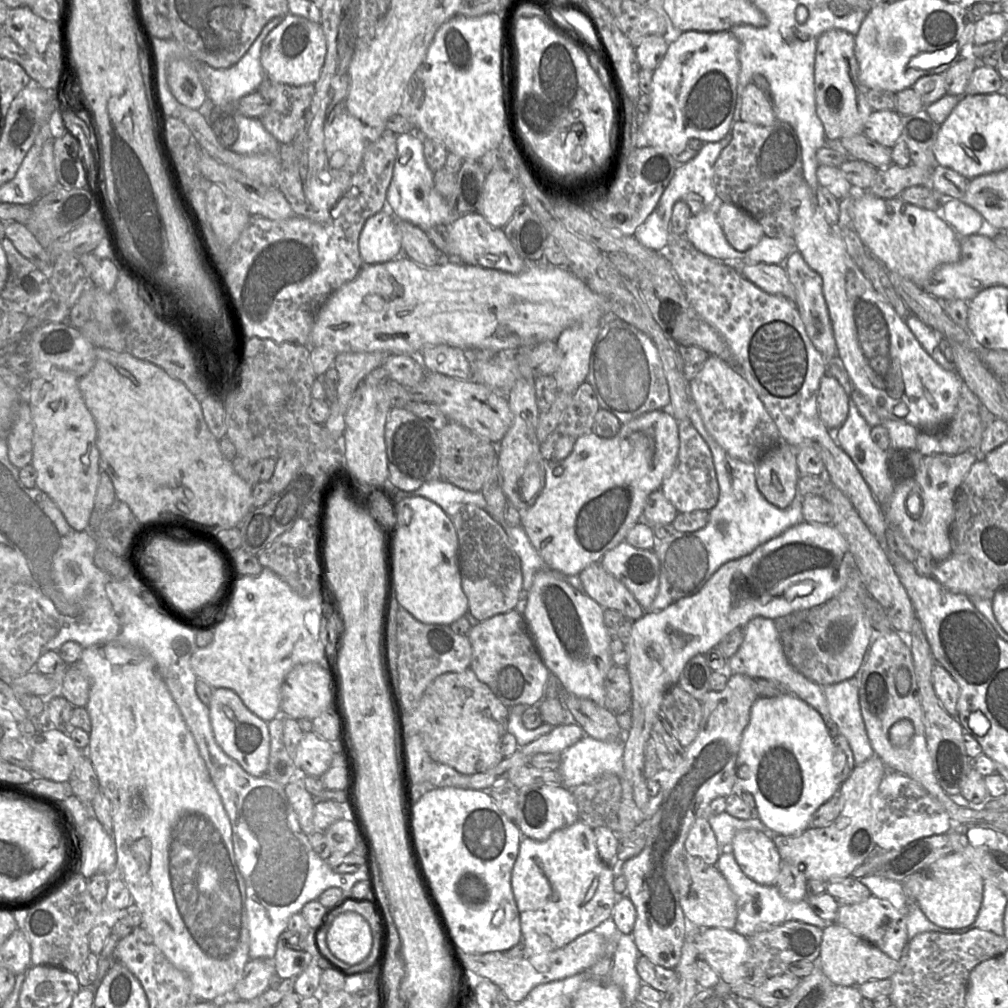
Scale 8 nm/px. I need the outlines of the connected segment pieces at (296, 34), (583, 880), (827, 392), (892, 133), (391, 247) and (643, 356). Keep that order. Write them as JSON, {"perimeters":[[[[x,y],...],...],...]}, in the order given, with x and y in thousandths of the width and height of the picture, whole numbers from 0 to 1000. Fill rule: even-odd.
{"perimeters":[[[[286,14],[261,41],[258,62],[264,76],[289,85],[312,84],[321,64],[324,45],[319,26]]],[[[572,813],[569,817],[563,820],[550,824],[542,833],[539,834],[532,834],[519,829],[515,837],[515,845],[507,867],[507,880],[516,909],[518,935],[521,938],[520,950],[525,951],[529,948],[556,941],[574,929],[589,923],[596,916],[606,911],[609,899],[614,890],[609,884],[608,875],[609,869],[606,860],[599,856],[599,854],[594,850],[589,821],[583,819],[576,813]]],[[[822,370],[813,377],[811,402],[813,414],[822,427],[831,426],[839,418],[841,394],[830,376]]],[[[889,109],[866,110],[856,134],[879,146],[886,146],[894,134],[894,114]]],[[[385,207],[364,217],[356,234],[356,250],[360,263],[378,262],[401,253],[395,219]]],[[[602,311],[586,349],[580,379],[587,383],[595,406],[609,411],[617,421],[636,411],[664,405],[663,380],[651,342],[629,322]]]]}

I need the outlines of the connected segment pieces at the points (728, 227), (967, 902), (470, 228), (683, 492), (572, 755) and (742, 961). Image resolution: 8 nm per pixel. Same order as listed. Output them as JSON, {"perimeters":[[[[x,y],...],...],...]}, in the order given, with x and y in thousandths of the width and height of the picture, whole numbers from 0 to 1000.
{"perimeters":[[[[717,200],[708,205],[720,237],[728,247],[739,250],[759,234],[756,224],[735,206]]],[[[942,846],[915,864],[916,877],[909,897],[920,912],[938,922],[952,922],[963,918],[975,891],[976,871],[968,859],[954,847]]],[[[475,210],[458,213],[443,225],[445,233],[443,250],[447,255],[440,259],[457,259],[461,262],[506,272],[515,272],[522,267],[523,260],[513,251],[498,226],[487,224]]],[[[682,414],[673,418],[674,448],[665,471],[658,477],[654,486],[671,504],[673,509],[706,505],[713,494],[713,481],[710,473],[707,452],[700,438]]],[[[621,727],[613,733],[592,734],[579,730],[557,747],[554,765],[557,778],[568,783],[583,777],[597,768],[618,768],[618,748]]],[[[696,921],[689,931],[690,940],[698,953],[721,976],[738,973],[745,940],[741,930],[718,921]]]]}

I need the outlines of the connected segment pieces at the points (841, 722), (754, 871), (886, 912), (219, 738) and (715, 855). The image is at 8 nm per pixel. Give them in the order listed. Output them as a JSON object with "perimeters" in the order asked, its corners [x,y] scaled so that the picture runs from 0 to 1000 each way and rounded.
{"perimeters":[[[[846,672],[816,684],[822,708],[833,728],[841,735],[849,760],[867,749],[854,709],[851,675]]],[[[733,824],[723,841],[733,860],[743,871],[759,879],[769,879],[774,868],[775,850],[767,833],[757,825]]],[[[863,888],[858,894],[849,897],[832,898],[829,916],[865,936],[886,952],[893,952],[900,936],[899,909],[880,892]]],[[[212,683],[206,702],[211,728],[218,742],[249,770],[262,771],[268,746],[266,717],[251,708],[228,684]]],[[[693,812],[688,815],[680,834],[680,844],[702,858],[711,857],[716,845],[701,812]]]]}

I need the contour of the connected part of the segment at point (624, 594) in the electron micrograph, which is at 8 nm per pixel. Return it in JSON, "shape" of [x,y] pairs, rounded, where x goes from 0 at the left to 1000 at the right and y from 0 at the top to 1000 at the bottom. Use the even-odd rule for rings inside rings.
{"shape":[[[594,558],[582,562],[573,572],[577,586],[598,604],[611,605],[626,616],[634,615],[641,608],[623,584]]]}

